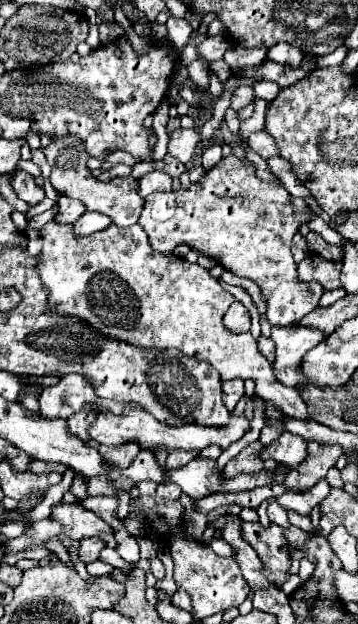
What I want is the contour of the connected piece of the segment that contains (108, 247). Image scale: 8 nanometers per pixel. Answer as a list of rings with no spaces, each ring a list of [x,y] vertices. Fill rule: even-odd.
[[[48,222],[42,228],[42,252],[40,262],[36,266],[42,286],[48,290],[48,306],[50,310],[62,314],[62,316],[74,316],[84,320],[94,332],[126,342],[138,348],[148,350],[168,350],[176,348],[182,354],[188,354],[190,358],[198,358],[204,362],[210,362],[224,380],[246,380],[252,378],[256,382],[256,396],[262,400],[274,402],[284,414],[292,418],[306,420],[310,418],[306,410],[306,402],[298,398],[298,392],[294,388],[282,386],[272,372],[270,362],[260,354],[258,344],[250,332],[246,334],[230,334],[226,332],[222,324],[222,316],[228,310],[228,306],[234,302],[234,296],[226,292],[216,278],[210,276],[206,268],[200,264],[190,264],[186,258],[180,258],[176,254],[160,254],[148,244],[148,236],[142,230],[140,224],[134,224],[130,228],[120,228],[110,224],[106,230],[100,230],[98,234],[90,236],[76,236],[72,232],[70,224],[56,224]]]

